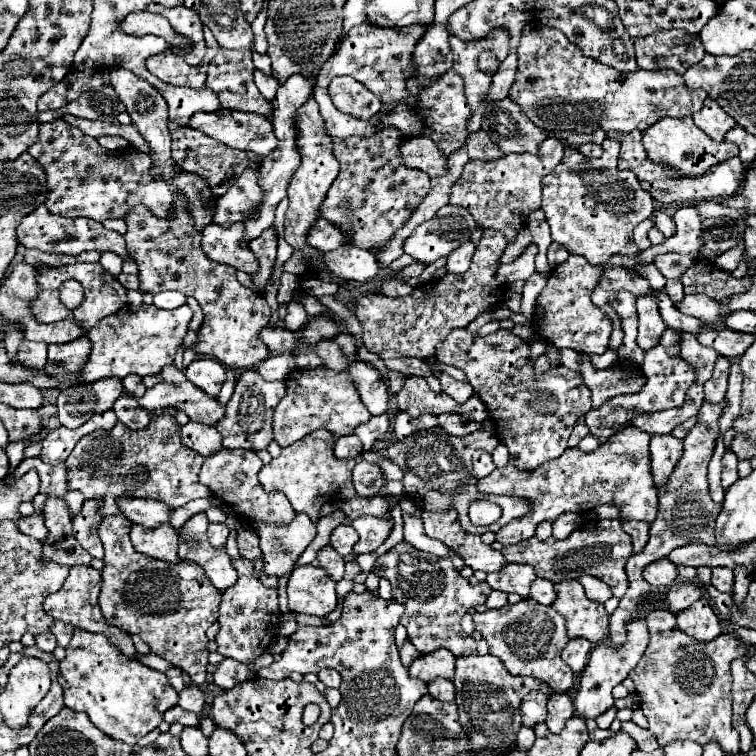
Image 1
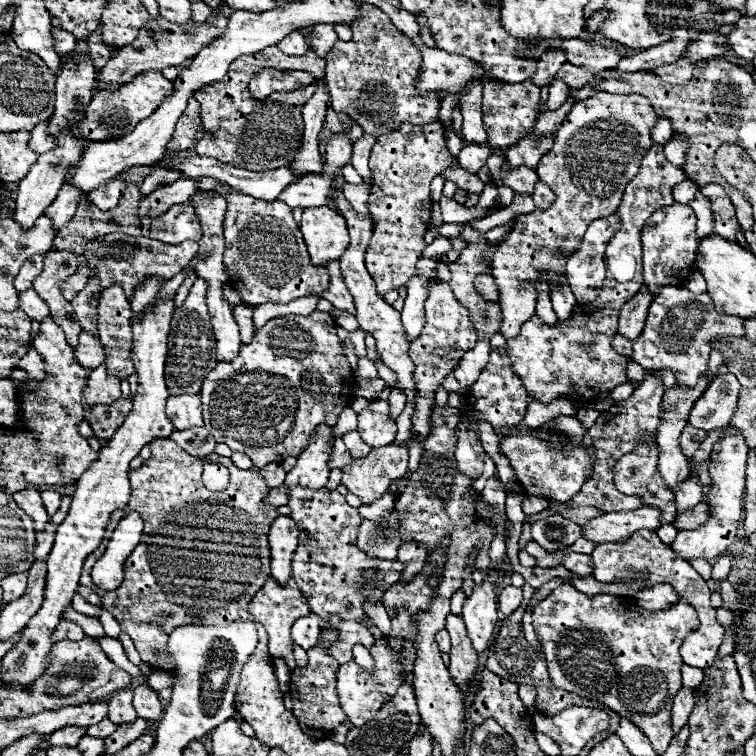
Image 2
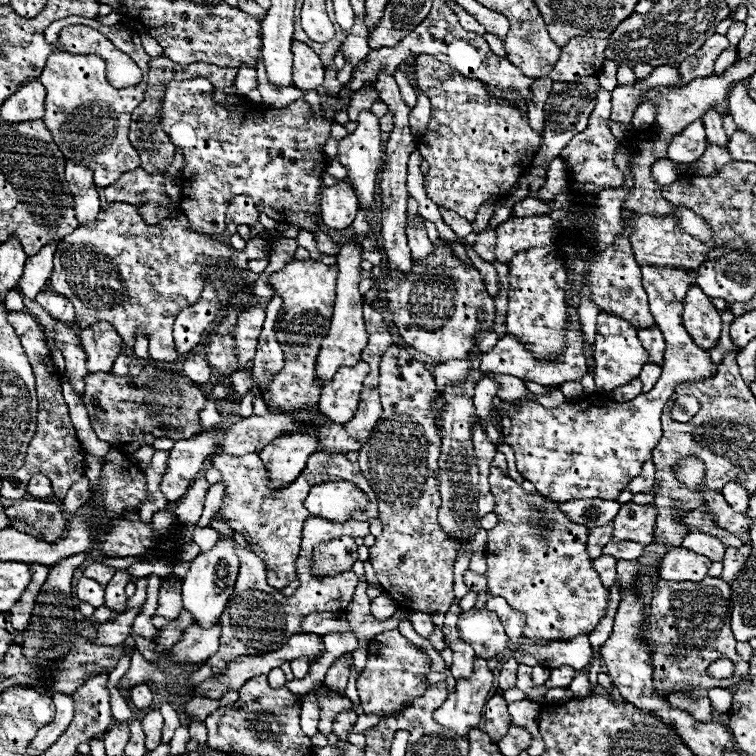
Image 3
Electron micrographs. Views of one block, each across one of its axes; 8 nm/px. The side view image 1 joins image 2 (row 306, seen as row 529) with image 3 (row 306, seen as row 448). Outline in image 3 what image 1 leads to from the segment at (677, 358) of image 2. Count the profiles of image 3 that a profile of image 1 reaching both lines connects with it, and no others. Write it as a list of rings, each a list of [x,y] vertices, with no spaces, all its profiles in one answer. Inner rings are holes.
[[[692,286],[684,298],[682,320],[694,344],[700,348],[712,348],[720,338],[720,312],[712,306],[710,298],[698,286]]]

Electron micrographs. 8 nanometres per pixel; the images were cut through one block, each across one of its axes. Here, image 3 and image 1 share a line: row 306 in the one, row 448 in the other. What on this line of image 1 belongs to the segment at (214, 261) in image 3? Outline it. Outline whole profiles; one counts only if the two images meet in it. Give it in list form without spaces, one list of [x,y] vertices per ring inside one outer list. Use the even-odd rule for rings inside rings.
[[[152,414],[152,426],[146,432],[130,432],[120,422],[110,432],[96,432],[94,436],[84,436],[70,458],[66,460],[70,468],[70,490],[80,490],[88,498],[104,498],[102,516],[118,514],[116,498],[118,496],[158,496],[171,509],[180,508],[194,498],[210,498],[210,490],[198,482],[198,472],[204,464],[204,458],[188,448],[182,448],[180,442],[180,424],[170,414]]]

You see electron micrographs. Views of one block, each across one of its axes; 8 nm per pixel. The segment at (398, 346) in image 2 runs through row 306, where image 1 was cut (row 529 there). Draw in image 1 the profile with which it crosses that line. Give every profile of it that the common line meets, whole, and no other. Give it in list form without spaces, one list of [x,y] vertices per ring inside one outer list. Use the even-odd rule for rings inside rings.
[[[384,514],[380,518],[376,516],[362,516],[352,522],[354,530],[360,534],[358,544],[354,546],[354,554],[374,552],[392,532],[394,518],[390,514]]]

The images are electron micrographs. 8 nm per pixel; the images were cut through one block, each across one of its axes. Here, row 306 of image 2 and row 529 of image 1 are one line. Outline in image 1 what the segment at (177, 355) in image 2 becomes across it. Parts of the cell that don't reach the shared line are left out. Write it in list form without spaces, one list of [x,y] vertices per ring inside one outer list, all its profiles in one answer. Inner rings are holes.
[[[204,512],[194,514],[178,530],[178,556],[180,560],[190,560],[202,566],[212,584],[224,592],[236,582],[236,572],[226,550],[210,546],[206,528],[208,528],[206,514]]]

